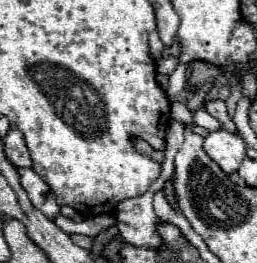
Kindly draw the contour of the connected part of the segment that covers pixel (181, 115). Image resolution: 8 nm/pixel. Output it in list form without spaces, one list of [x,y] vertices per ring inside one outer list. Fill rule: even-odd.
[[[177,101],[171,104],[170,115],[172,119],[182,124],[190,125],[192,127],[192,130],[196,131],[196,133],[200,133],[202,137],[206,137],[206,135],[208,135],[208,131],[206,131],[206,129],[202,129],[202,127],[198,127],[193,122],[193,113],[189,111],[189,109],[186,107],[184,103]]]

